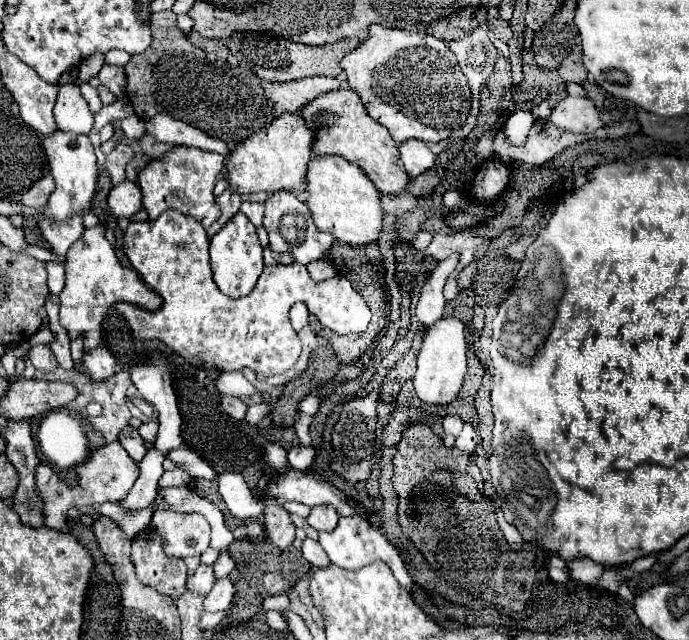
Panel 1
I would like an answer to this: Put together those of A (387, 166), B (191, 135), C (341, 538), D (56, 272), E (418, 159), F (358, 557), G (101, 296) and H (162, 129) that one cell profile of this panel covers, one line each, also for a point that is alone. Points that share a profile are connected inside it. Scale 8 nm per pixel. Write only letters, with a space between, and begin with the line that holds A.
A
B H
C F
D
E
G

